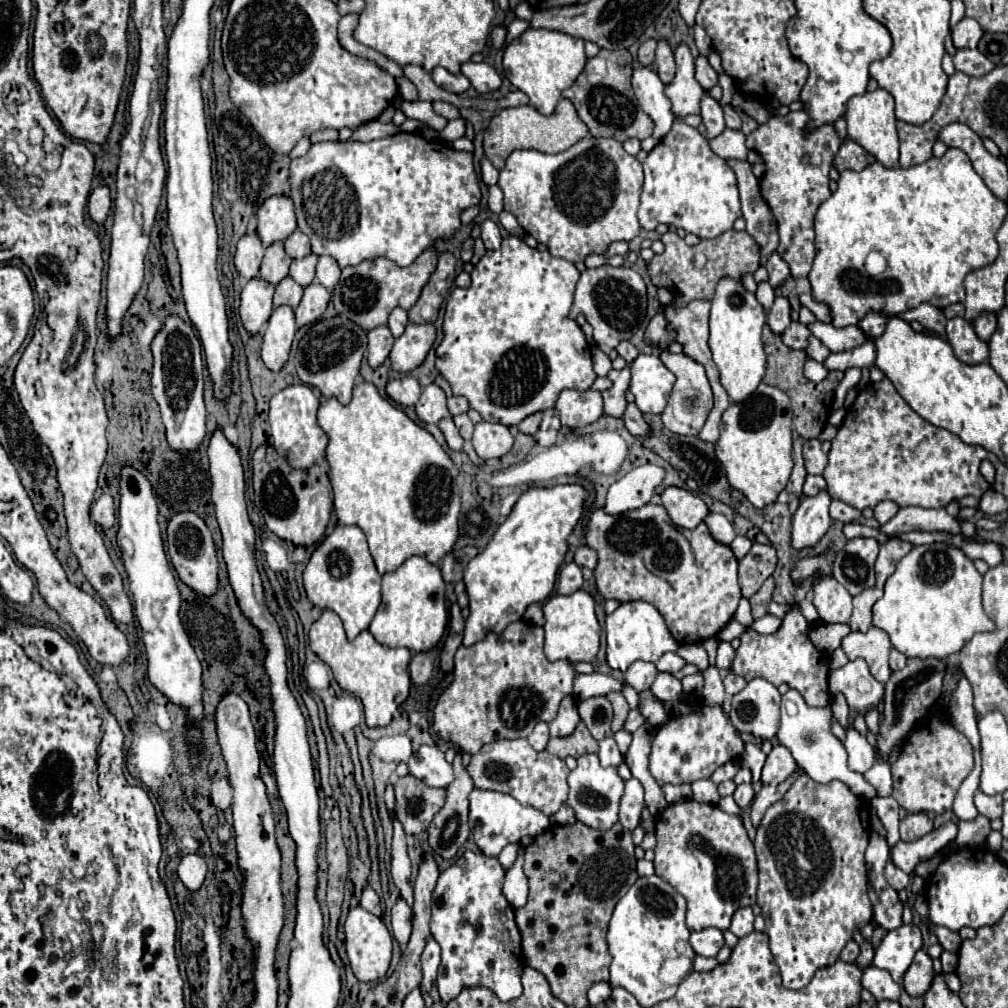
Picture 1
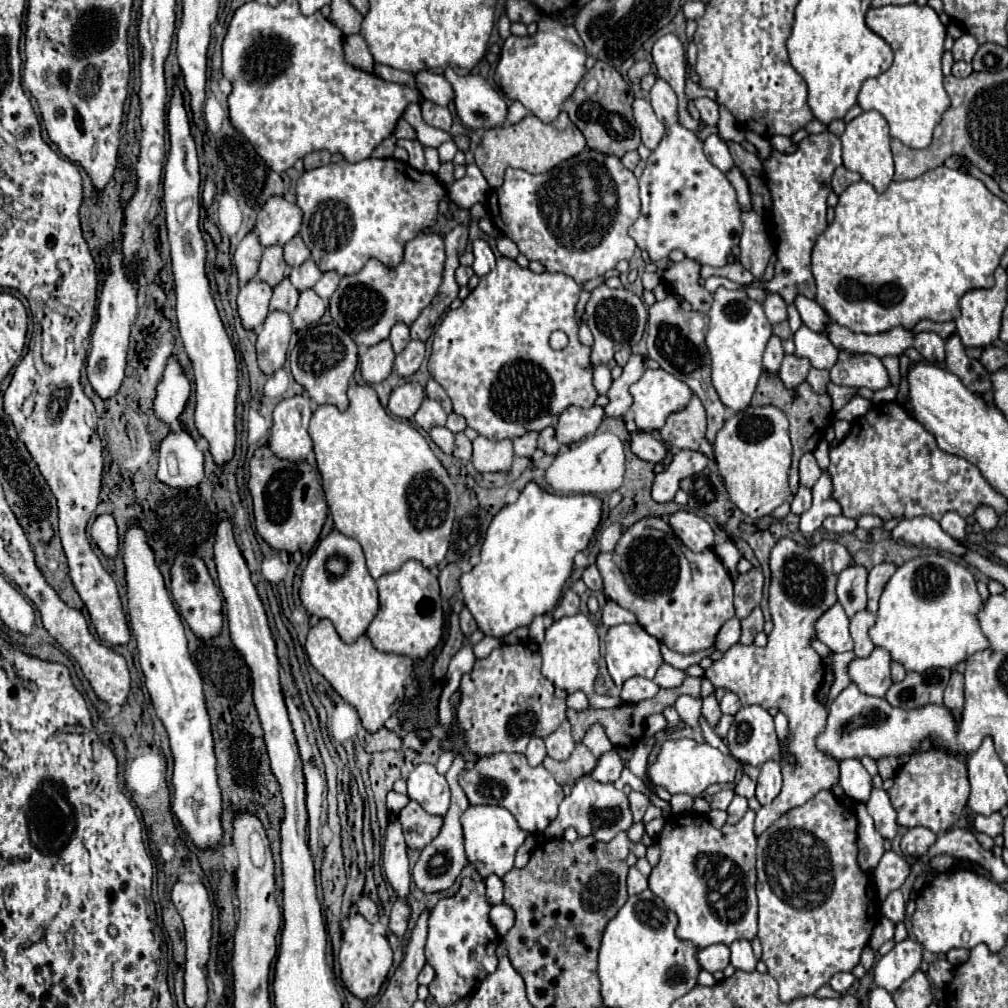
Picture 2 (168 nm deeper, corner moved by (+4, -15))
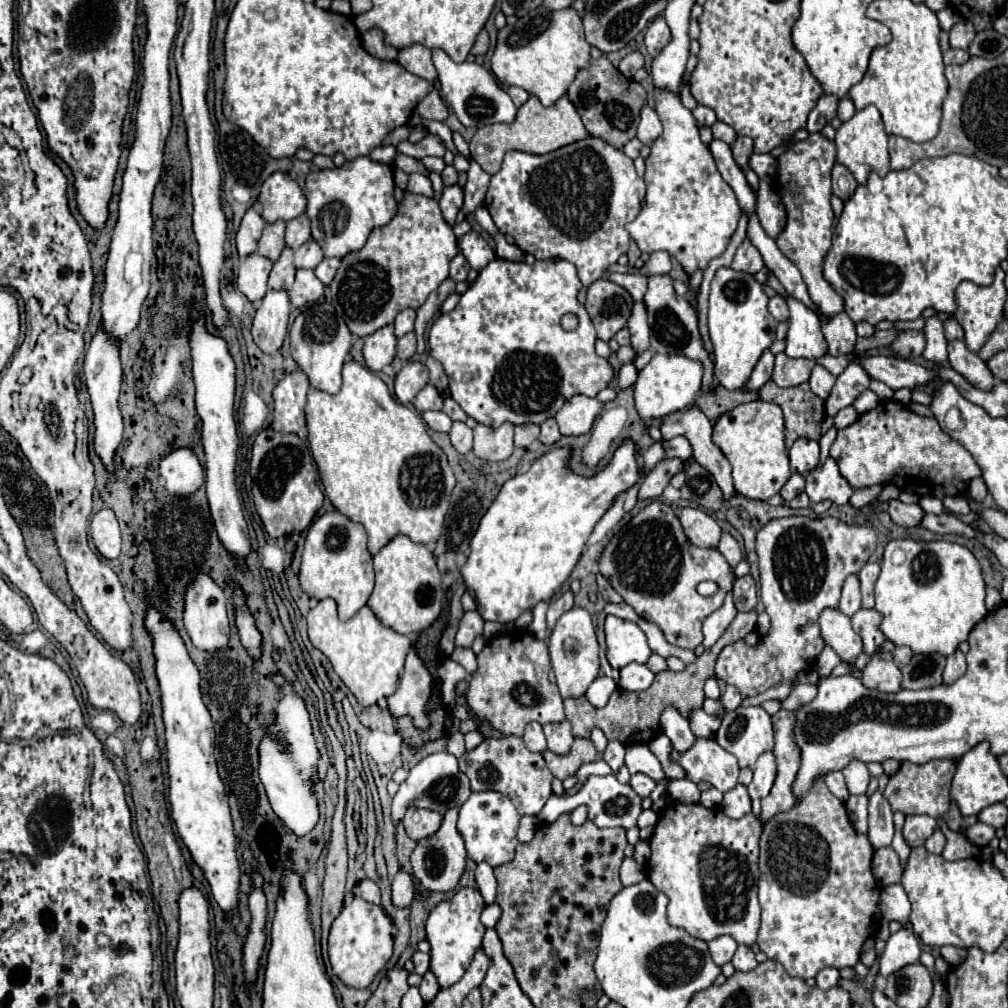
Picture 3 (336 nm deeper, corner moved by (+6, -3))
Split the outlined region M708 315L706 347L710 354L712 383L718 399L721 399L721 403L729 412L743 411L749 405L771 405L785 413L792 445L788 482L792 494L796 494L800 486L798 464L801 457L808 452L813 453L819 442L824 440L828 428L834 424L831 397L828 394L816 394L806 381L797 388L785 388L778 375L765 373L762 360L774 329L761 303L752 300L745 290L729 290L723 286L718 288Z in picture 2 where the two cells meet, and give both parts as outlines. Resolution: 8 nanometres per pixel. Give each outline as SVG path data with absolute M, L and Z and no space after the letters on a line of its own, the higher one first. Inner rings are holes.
M723 286L718 288L708 315L706 347L712 363L713 387L727 411L743 411L750 405L763 375L762 360L774 329L761 303L752 300L745 290L729 290Z
M765 371L759 379L753 393L750 406L775 406L785 413L789 422L789 436L792 445L792 464L788 474L789 487L792 494L796 494L800 486L798 464L804 454L811 452L824 440L826 431L834 424L834 411L831 408L832 400L828 394L816 394L808 382L802 382L794 389L785 388L778 375L767 375Z

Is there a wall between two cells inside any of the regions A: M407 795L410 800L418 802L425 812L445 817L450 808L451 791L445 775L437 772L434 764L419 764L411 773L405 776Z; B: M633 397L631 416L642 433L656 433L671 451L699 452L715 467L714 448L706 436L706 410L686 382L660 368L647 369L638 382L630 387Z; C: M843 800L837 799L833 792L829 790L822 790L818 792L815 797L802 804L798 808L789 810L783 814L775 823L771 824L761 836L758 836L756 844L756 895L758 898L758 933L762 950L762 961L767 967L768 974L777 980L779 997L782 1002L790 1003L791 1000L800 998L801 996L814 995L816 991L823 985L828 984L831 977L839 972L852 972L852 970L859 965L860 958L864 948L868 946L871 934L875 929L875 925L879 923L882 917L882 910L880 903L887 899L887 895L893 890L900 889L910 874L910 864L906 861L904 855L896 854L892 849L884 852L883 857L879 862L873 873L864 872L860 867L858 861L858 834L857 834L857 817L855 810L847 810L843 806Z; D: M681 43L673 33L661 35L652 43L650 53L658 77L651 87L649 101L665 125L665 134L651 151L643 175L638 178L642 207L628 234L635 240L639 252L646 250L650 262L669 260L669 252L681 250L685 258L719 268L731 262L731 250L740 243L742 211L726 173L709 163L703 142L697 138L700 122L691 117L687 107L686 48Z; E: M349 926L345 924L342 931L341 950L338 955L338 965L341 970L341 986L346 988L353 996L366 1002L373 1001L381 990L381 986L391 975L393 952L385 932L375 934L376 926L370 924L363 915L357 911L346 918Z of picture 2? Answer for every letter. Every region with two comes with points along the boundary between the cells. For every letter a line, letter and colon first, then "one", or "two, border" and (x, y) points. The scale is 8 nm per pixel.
A: one
B: two, border (694, 395), (682, 409), (671, 413), (655, 432)
C: two, border (871, 874), (871, 884), (881, 901)
D: two, border (657, 77), (664, 79), (676, 94), (678, 120), (695, 135)
E: one

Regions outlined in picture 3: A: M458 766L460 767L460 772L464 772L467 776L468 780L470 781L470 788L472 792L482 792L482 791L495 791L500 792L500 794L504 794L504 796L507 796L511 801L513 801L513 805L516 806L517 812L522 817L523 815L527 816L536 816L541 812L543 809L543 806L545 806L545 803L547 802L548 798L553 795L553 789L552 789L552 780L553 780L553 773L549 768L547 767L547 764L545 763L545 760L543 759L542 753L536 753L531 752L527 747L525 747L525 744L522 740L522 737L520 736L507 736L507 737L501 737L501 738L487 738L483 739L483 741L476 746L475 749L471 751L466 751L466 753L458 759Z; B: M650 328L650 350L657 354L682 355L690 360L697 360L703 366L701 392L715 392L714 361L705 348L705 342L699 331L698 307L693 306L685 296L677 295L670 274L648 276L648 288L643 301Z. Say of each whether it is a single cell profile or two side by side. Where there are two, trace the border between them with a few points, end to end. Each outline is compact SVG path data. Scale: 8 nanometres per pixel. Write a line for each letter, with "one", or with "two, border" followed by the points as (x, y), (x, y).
A: one
B: one

